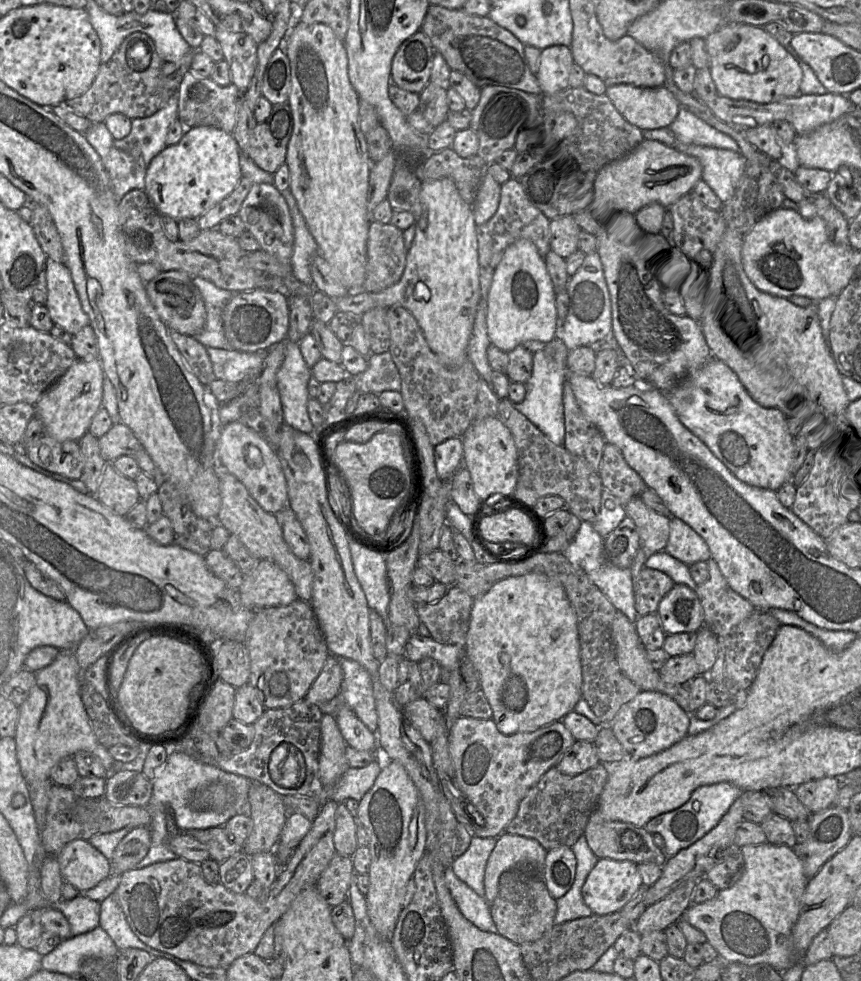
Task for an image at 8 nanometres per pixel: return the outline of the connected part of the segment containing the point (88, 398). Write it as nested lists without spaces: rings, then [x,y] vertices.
[[[99,358],[91,361],[77,359],[72,366],[59,378],[37,401],[35,416],[40,419],[46,435],[59,442],[79,441],[89,430],[89,426],[95,414],[102,407],[104,372]]]

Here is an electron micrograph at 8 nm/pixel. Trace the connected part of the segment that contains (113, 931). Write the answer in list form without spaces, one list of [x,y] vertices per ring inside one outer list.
[[[116,893],[100,903],[99,926],[111,937],[118,949],[137,948],[172,961],[172,955],[143,943],[132,931],[126,920]]]

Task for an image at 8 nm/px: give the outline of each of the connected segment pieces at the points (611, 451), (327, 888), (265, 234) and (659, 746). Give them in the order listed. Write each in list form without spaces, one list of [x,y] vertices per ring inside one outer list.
[[[611,443],[605,444],[599,473],[603,487],[617,497],[623,506],[626,506],[632,498],[640,497],[641,493],[647,489],[644,480],[629,466],[619,448]]]
[[[335,854],[316,883],[319,894],[331,908],[348,900],[353,874],[352,858]]]
[[[255,183],[241,204],[237,214],[245,230],[253,235],[260,250],[277,257],[279,261],[291,262],[294,245],[294,228],[287,202],[273,183]]]
[[[640,691],[624,704],[609,725],[626,754],[645,758],[662,752],[681,741],[688,734],[690,715],[672,698],[656,691]]]

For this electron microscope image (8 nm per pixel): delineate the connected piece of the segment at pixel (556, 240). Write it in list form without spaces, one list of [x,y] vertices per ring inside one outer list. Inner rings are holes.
[[[565,215],[550,221],[551,249],[566,259],[578,250],[579,236],[582,227],[576,215]]]

